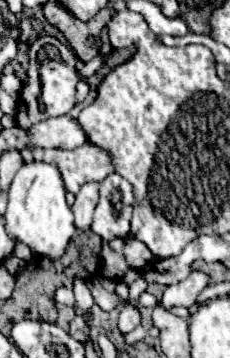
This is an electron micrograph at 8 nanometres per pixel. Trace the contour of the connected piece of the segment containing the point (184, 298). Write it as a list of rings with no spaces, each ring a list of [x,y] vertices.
[[[194,270],[186,280],[178,282],[174,288],[166,288],[164,296],[162,296],[162,306],[170,308],[170,306],[184,306],[190,308],[196,304],[196,296],[208,286],[210,276],[206,272]]]

